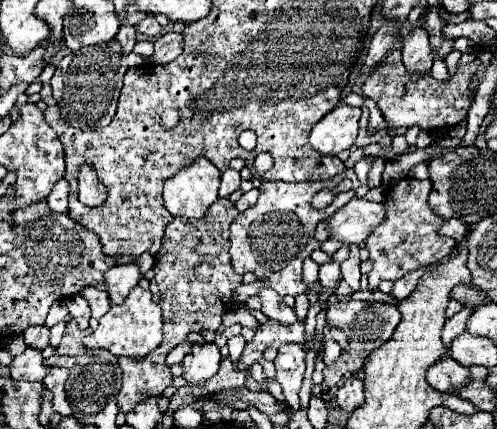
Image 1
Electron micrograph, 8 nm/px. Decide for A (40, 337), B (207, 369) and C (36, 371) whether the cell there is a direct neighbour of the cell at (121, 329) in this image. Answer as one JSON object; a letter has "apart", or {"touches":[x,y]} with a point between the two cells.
{"A":"apart","B":"apart","C":"apart"}

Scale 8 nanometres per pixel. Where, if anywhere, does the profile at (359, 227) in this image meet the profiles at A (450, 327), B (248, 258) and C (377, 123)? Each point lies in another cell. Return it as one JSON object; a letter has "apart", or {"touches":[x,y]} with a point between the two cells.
{"A":"apart","B":{"touches":[338,209]},"C":"apart"}

